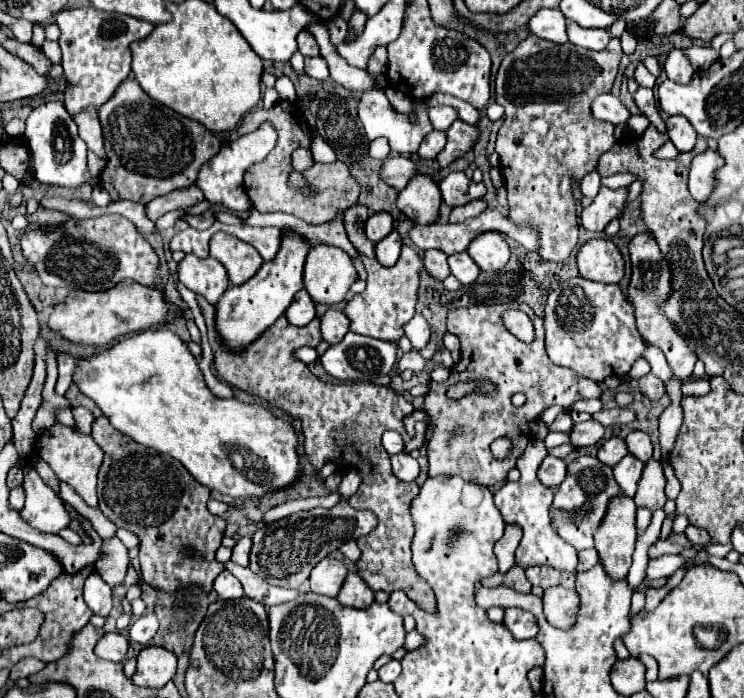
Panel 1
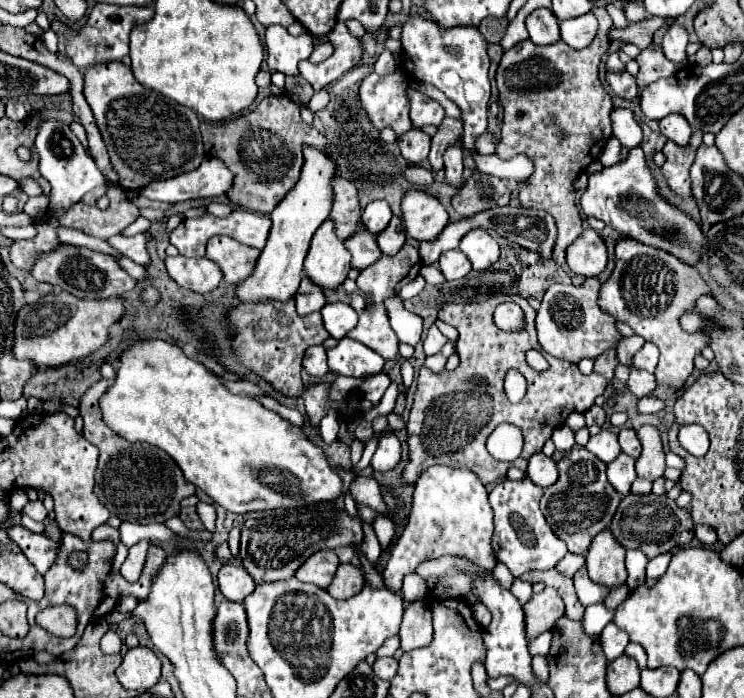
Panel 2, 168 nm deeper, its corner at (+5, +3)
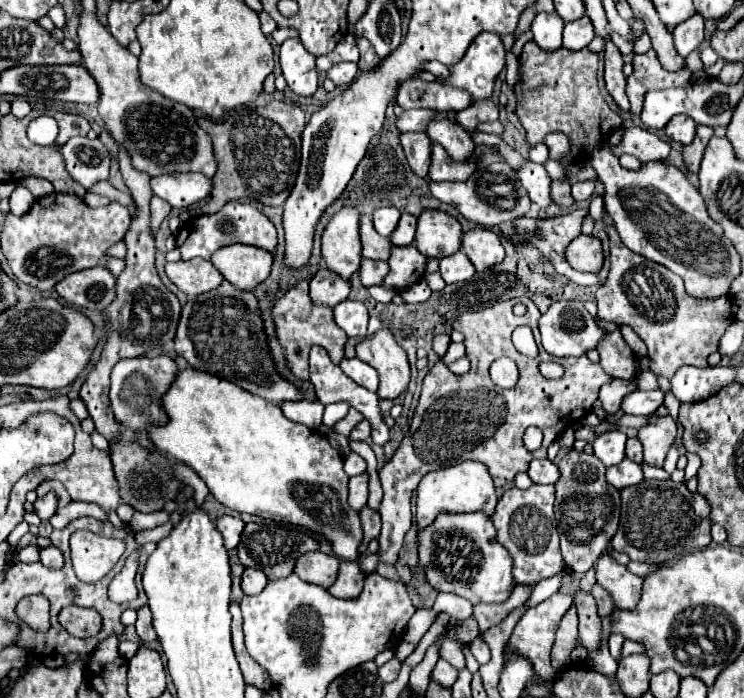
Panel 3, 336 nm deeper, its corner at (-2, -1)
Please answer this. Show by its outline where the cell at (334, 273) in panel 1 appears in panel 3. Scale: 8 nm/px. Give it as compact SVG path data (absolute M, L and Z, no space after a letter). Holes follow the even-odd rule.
M344 208L328 222L322 234L322 260L342 280L348 280L360 268L358 218L356 210Z

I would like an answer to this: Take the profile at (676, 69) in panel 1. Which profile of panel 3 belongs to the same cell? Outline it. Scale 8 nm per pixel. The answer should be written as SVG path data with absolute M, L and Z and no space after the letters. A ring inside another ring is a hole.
M694 14L692 18L678 24L672 32L674 36L674 48L676 52L686 58L690 52L694 52L700 42L704 40L704 18L700 14Z

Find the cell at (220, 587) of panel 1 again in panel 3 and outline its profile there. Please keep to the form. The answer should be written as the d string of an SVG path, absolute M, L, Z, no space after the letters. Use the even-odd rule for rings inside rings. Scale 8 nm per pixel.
M246 568L242 574L242 582L240 588L246 596L256 596L264 590L264 586L268 584L268 578L264 576L264 572L256 572L252 568Z

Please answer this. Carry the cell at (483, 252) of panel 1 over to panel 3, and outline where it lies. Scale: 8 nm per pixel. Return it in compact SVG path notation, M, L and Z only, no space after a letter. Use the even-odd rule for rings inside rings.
M472 228L462 236L462 252L470 258L478 272L492 268L504 260L504 246L490 228Z

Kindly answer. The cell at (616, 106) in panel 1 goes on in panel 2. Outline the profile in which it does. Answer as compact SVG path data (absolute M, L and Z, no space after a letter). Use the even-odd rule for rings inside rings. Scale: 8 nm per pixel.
M615 108L611 112L611 120L613 120L613 138L617 138L621 142L623 148L631 150L641 146L643 142L643 132L641 126L637 124L637 120L633 118L631 110L625 108Z

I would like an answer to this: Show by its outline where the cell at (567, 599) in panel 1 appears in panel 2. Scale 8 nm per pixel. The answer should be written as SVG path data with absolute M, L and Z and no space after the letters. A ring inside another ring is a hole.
M547 586L543 592L531 596L531 600L523 606L523 612L527 640L533 640L541 632L547 632L555 626L555 622L565 614L565 604L557 590Z

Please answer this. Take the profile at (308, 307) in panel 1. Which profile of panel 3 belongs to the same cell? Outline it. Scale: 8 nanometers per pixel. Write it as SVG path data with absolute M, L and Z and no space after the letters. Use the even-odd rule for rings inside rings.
M326 268L318 270L310 280L310 298L316 306L334 308L338 302L344 302L348 298L348 292L350 284Z

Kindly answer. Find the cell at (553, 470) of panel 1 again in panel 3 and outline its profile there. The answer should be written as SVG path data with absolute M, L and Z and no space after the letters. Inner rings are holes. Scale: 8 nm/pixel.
M546 458L546 460L532 460L528 476L532 478L534 484L556 484L560 472L558 466Z

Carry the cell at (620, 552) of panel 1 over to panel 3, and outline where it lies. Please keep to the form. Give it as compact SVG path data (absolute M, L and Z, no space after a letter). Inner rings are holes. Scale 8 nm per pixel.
M602 552L596 564L596 582L610 592L614 604L622 610L632 610L642 592L642 578L632 574L626 566L618 564L610 554Z

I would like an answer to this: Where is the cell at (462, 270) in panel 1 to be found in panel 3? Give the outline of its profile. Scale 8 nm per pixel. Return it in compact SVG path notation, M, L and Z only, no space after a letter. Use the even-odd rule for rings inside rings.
M458 250L452 256L446 256L440 260L440 274L446 280L446 284L454 284L454 282L464 282L470 280L474 276L474 266L468 260L468 256Z

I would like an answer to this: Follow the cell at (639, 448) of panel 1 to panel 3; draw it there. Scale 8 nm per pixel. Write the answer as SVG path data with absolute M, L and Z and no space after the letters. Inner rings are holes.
M628 438L626 442L626 458L634 460L636 464L642 464L642 444L638 438Z

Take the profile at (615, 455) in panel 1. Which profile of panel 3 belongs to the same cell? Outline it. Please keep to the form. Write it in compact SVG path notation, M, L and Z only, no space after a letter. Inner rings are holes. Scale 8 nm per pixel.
M612 430L612 432L600 434L592 446L594 446L594 454L602 460L602 464L616 466L626 456L624 444L626 444L626 434L620 430Z

